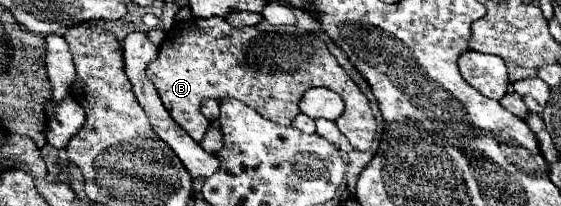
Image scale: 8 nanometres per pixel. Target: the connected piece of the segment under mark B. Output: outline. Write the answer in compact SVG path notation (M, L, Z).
M221 17L177 21L167 31L159 57L147 67L147 75L157 87L169 115L197 143L203 139L207 129L207 121L199 111L203 99L235 97L265 119L279 125L291 125L299 113L299 99L311 87L327 87L341 95L345 111L337 119L337 127L353 149L367 151L375 139L377 123L367 97L339 67L325 43L313 35L291 37L261 33L257 27L235 29Z

